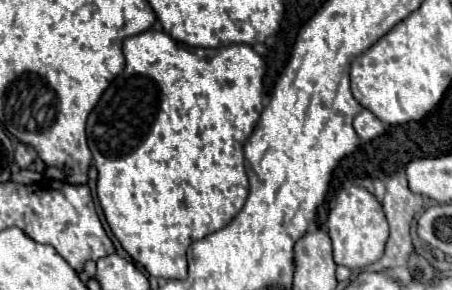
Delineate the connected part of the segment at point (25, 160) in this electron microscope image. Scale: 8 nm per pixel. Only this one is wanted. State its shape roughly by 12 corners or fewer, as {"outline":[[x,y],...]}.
{"outline":[[20,143],[16,147],[16,165],[28,169],[34,161],[34,151]]}

